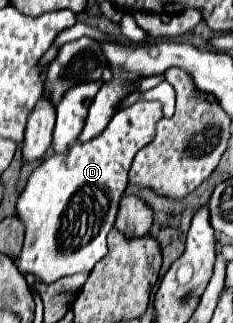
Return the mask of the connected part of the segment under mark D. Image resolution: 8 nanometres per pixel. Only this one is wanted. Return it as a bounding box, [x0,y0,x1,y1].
[16,102,162,284]

